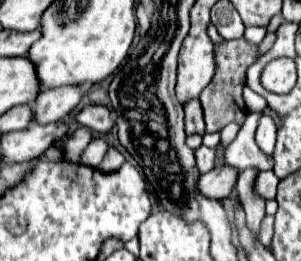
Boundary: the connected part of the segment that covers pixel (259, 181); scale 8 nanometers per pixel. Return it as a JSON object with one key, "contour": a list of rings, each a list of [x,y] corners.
{"contour":[[[260,171],[254,183],[254,193],[264,197],[266,201],[276,197],[276,187],[278,187],[280,179],[274,175],[274,171]]]}

